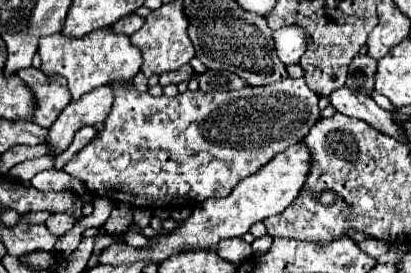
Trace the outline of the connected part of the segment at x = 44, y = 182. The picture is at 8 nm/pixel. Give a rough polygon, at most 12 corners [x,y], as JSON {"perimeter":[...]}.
{"perimeter":[[54,168],[36,174],[32,186],[42,192],[62,192],[70,186],[80,196],[82,182]]}

